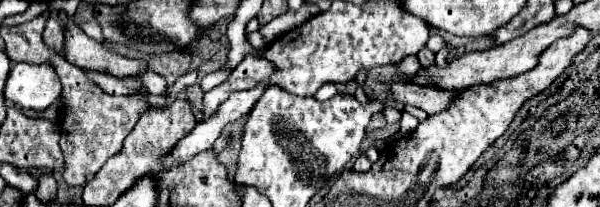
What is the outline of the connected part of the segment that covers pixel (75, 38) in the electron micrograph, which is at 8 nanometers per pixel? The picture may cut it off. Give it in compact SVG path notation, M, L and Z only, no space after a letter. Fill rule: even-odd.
M70 23L70 31L66 33L66 61L92 71L108 69L116 77L128 77L146 69L146 63L120 57L112 49L106 49L102 43L90 39L74 23Z

